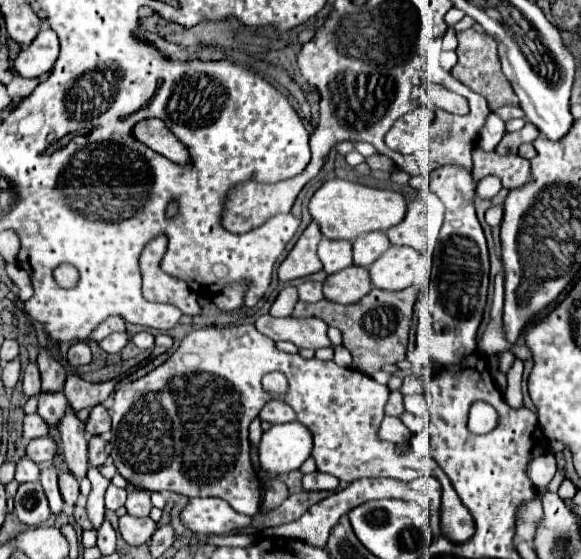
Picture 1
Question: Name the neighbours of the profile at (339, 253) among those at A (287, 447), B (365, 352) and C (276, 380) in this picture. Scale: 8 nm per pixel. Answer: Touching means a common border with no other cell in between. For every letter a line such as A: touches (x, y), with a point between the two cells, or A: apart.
A: apart
B: apart
C: apart

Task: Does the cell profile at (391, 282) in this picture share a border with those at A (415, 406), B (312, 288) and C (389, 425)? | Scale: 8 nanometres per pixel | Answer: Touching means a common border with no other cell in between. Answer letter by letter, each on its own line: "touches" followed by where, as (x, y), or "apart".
A: apart
B: apart
C: apart

